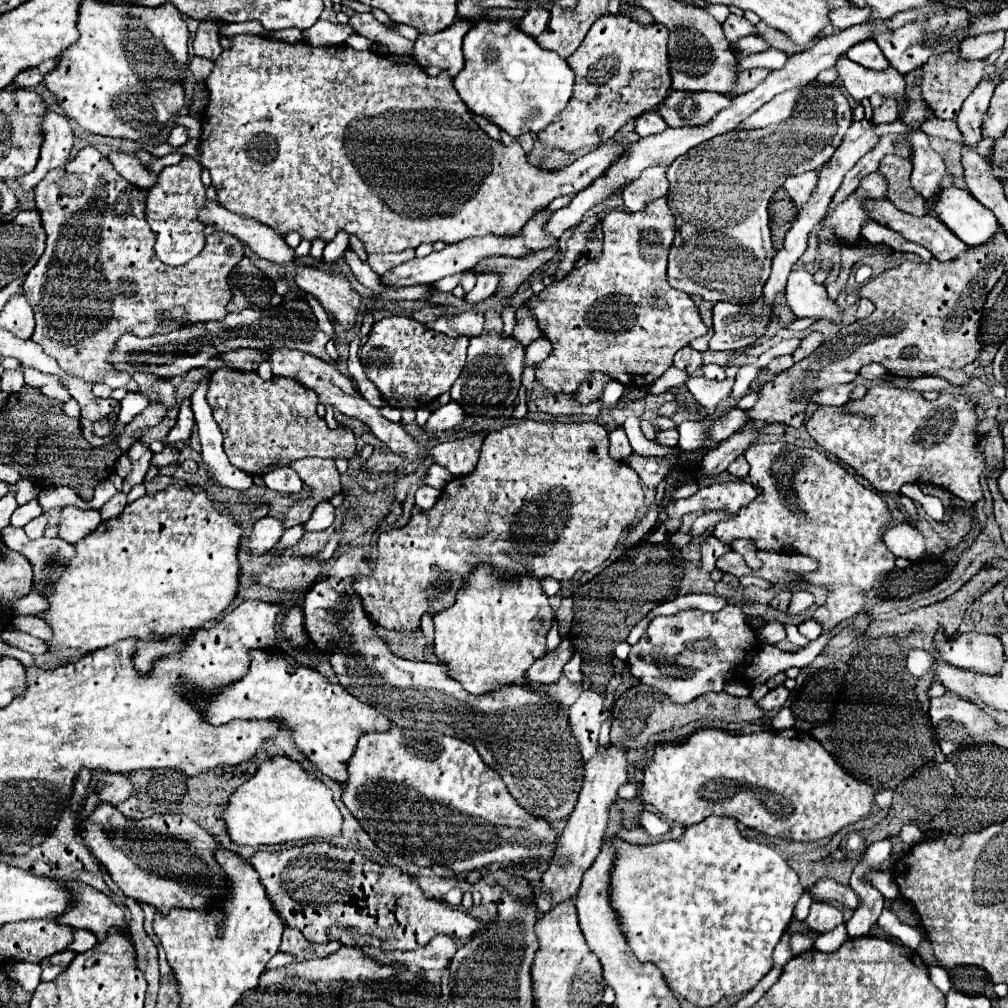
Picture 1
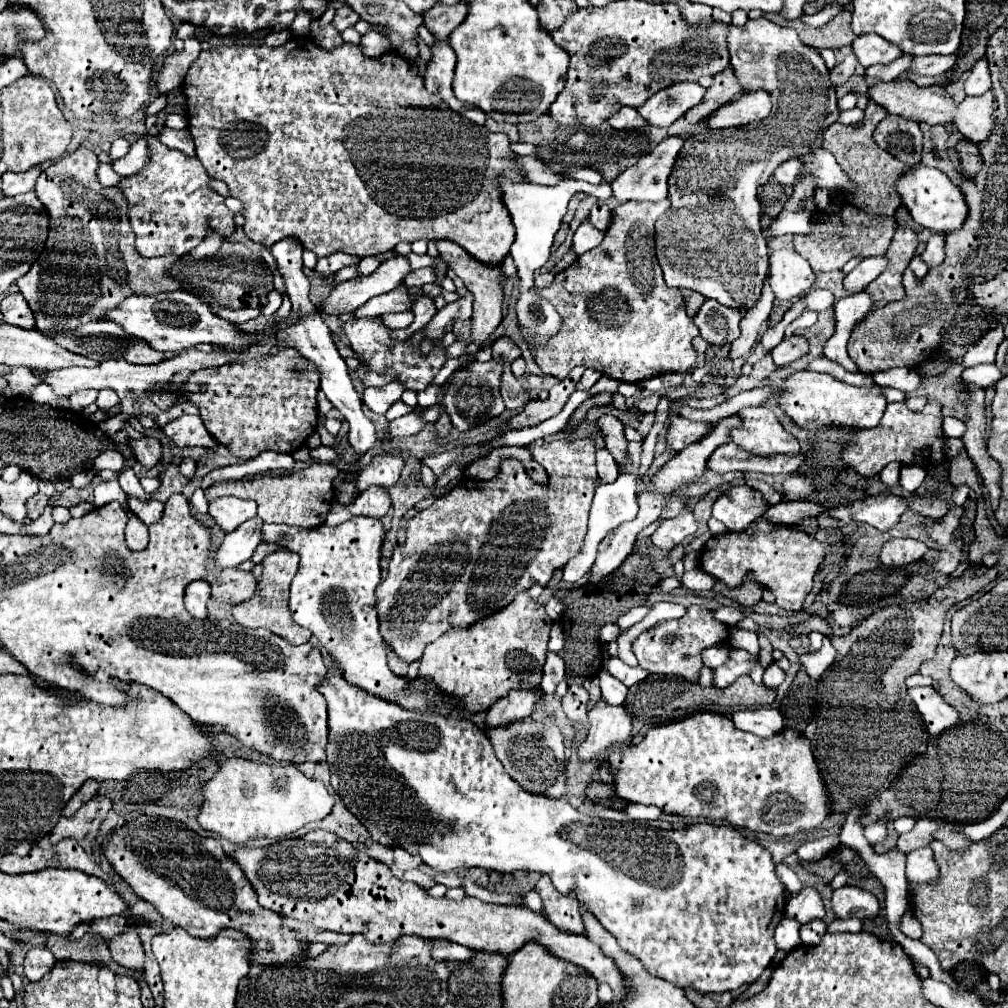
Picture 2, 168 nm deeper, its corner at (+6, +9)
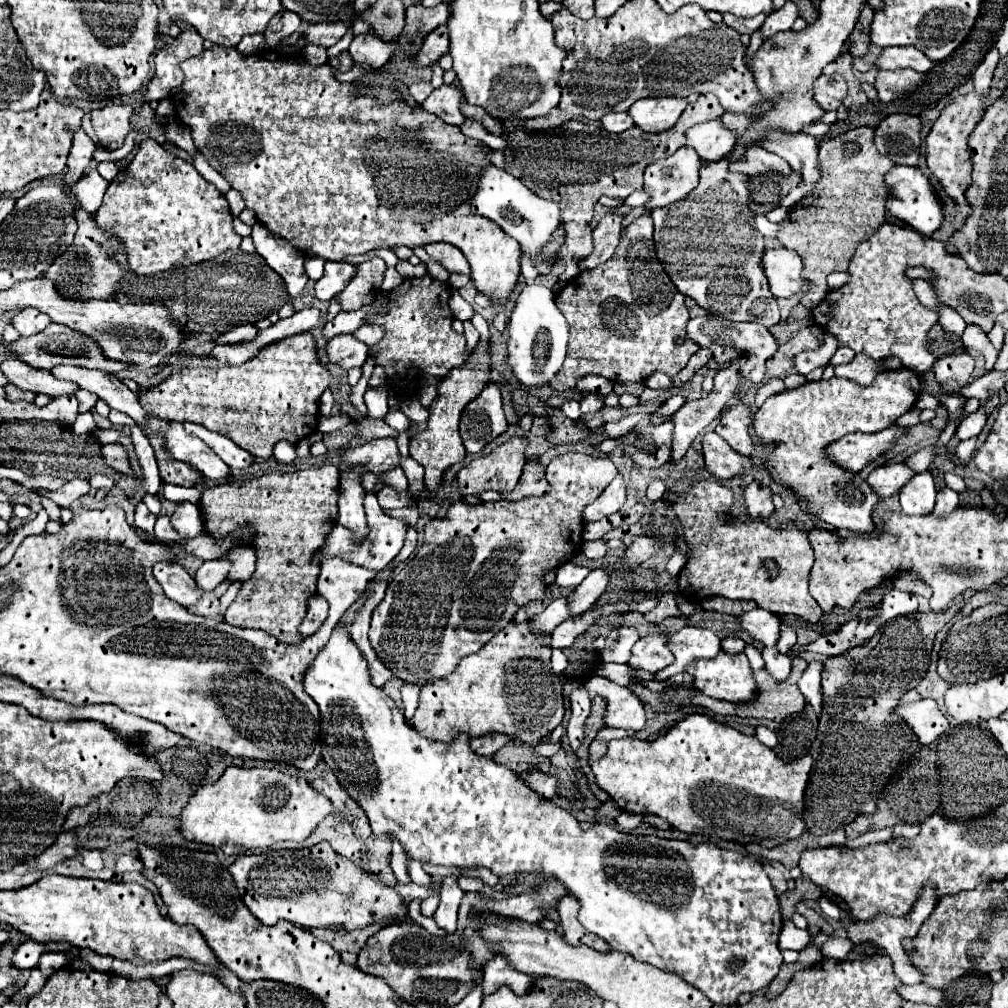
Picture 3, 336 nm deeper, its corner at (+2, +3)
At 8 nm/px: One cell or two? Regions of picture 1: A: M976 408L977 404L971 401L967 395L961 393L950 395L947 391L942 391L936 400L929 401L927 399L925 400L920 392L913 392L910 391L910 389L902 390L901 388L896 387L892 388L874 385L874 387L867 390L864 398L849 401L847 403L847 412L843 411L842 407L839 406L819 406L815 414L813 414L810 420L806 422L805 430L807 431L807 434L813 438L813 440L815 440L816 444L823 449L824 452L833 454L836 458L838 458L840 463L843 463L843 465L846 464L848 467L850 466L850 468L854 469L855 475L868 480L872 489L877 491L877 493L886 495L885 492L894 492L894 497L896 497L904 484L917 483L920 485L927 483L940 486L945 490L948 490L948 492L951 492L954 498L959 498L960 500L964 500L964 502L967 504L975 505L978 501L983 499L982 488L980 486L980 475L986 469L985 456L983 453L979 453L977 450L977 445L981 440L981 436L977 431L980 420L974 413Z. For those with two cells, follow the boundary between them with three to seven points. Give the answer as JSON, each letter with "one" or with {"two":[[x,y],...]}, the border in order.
{"A":"one"}

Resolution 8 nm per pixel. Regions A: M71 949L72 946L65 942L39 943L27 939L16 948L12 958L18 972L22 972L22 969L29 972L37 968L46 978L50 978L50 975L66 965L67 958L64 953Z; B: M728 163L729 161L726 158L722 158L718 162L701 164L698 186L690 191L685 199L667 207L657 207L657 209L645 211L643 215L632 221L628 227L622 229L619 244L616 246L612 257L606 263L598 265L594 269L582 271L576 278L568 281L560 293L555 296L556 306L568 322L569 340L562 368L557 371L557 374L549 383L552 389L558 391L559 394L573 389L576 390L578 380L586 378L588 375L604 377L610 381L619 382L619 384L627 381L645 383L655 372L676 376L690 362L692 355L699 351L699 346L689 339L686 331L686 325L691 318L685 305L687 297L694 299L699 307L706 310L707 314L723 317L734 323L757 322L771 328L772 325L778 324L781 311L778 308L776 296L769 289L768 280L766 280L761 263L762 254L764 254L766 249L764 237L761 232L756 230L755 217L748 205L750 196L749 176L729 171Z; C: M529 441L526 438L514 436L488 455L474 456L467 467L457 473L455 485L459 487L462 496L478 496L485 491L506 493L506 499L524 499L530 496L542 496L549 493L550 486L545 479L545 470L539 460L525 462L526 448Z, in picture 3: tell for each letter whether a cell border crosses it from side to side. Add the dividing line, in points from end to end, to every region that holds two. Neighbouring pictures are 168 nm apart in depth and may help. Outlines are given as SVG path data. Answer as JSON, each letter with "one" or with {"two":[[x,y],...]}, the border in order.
{"A":{"two":[[63,954],[52,951],[44,952],[38,959],[37,967]]},"B":{"two":[[651,210],[652,239],[657,259],[671,282],[686,298]]},"C":{"two":[[525,462],[515,486],[506,493]]}}

